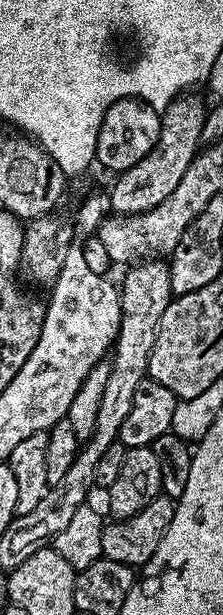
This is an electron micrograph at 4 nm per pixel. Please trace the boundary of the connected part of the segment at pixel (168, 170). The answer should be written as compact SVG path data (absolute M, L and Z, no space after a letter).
M193 92L182 93L181 97L165 107L161 114L161 131L155 148L151 148L151 152L147 152L147 156L143 156L139 164L116 175L117 183L114 184L113 190L108 191L109 209L114 215L142 214L163 204L163 200L167 200L167 196L175 192L179 180L183 180L187 168L193 163L193 158L198 154L203 142L201 133L207 106L195 95Z

